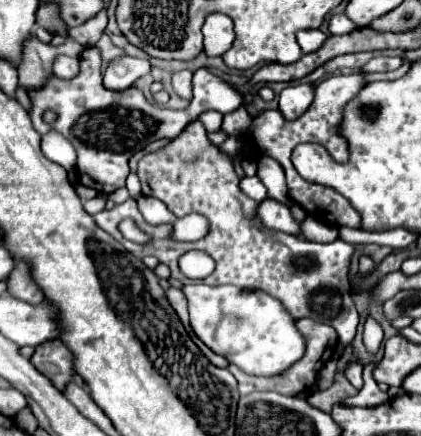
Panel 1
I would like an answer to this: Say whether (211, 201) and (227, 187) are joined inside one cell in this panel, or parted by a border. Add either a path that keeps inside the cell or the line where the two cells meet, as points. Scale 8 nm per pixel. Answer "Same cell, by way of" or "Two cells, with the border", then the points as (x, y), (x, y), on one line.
Same cell, by way of (222, 200)

